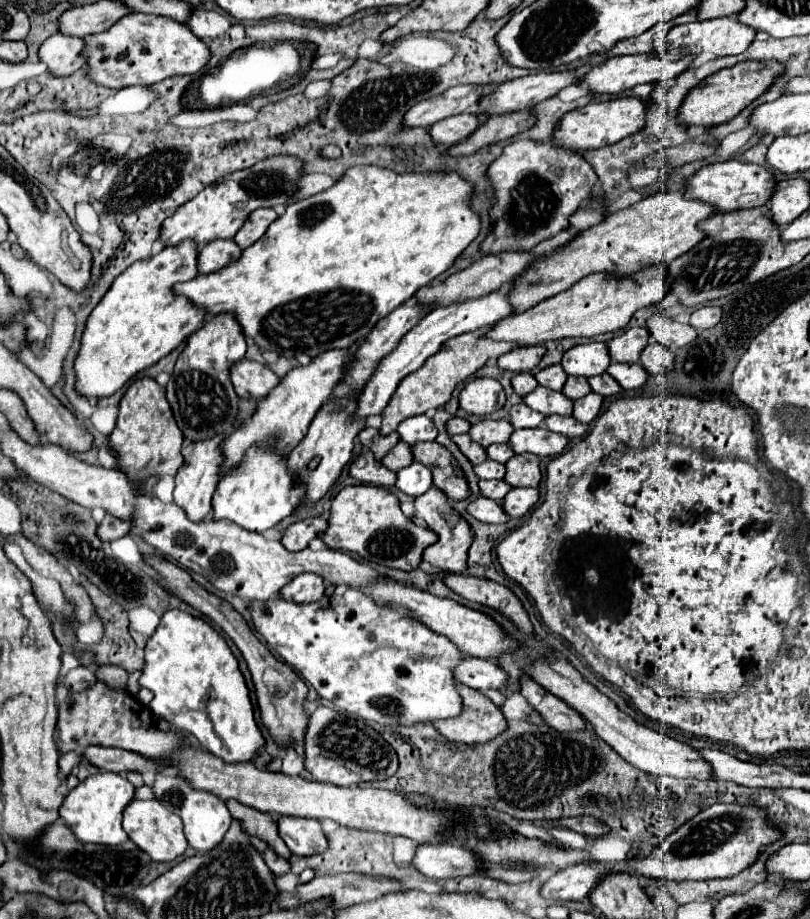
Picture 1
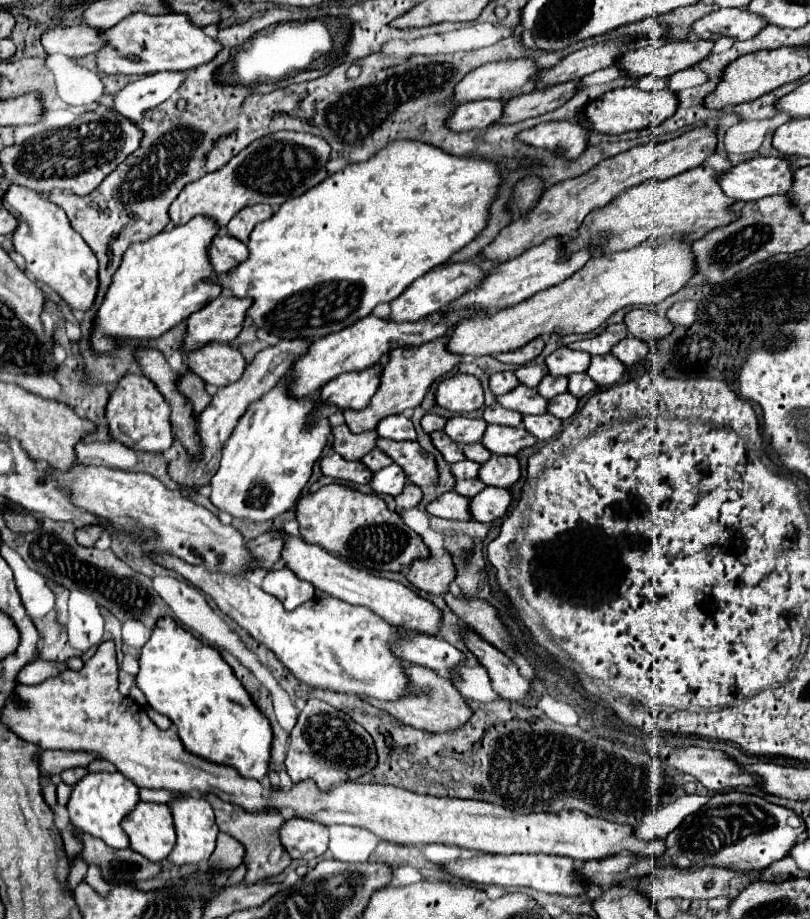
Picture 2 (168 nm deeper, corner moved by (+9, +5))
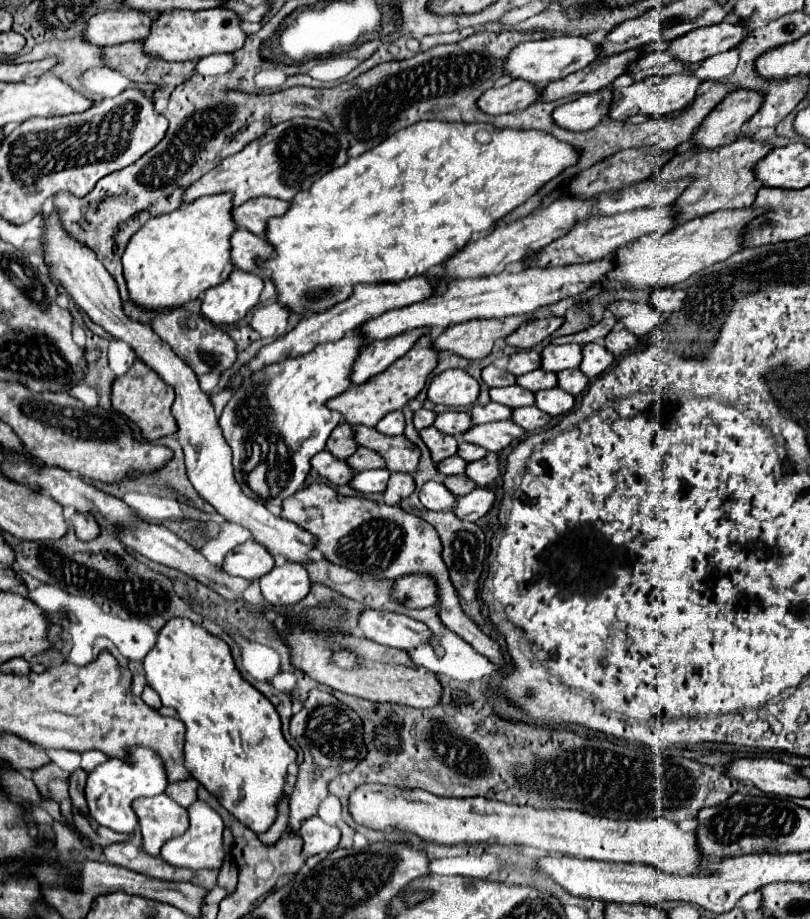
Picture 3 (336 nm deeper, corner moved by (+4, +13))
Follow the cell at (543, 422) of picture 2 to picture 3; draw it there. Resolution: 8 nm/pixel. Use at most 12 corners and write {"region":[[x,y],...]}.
{"region":[[536,406],[512,410],[512,418],[526,432],[548,426],[552,416]]}

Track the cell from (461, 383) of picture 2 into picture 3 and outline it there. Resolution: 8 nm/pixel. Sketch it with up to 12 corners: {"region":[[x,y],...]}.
{"region":[[464,370],[432,378],[428,400],[472,406],[478,382]]}

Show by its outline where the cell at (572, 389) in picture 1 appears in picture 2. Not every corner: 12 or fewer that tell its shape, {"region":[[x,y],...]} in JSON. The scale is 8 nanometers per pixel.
{"region":[[545,376],[537,392],[547,400],[567,392],[567,376]]}

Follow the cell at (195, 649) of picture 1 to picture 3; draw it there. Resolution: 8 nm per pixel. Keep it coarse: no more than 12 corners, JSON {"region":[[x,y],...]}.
{"region":[[172,618],[142,664],[192,778],[254,834],[296,750],[228,644]]}

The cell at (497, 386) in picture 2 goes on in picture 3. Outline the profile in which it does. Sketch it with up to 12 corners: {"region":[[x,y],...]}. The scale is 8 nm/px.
{"region":[[494,364],[482,370],[486,386],[512,386],[516,376]]}

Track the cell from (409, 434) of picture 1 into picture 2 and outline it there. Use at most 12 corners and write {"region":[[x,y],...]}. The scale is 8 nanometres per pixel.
{"region":[[403,414],[383,418],[381,438],[417,440],[411,418]]}

